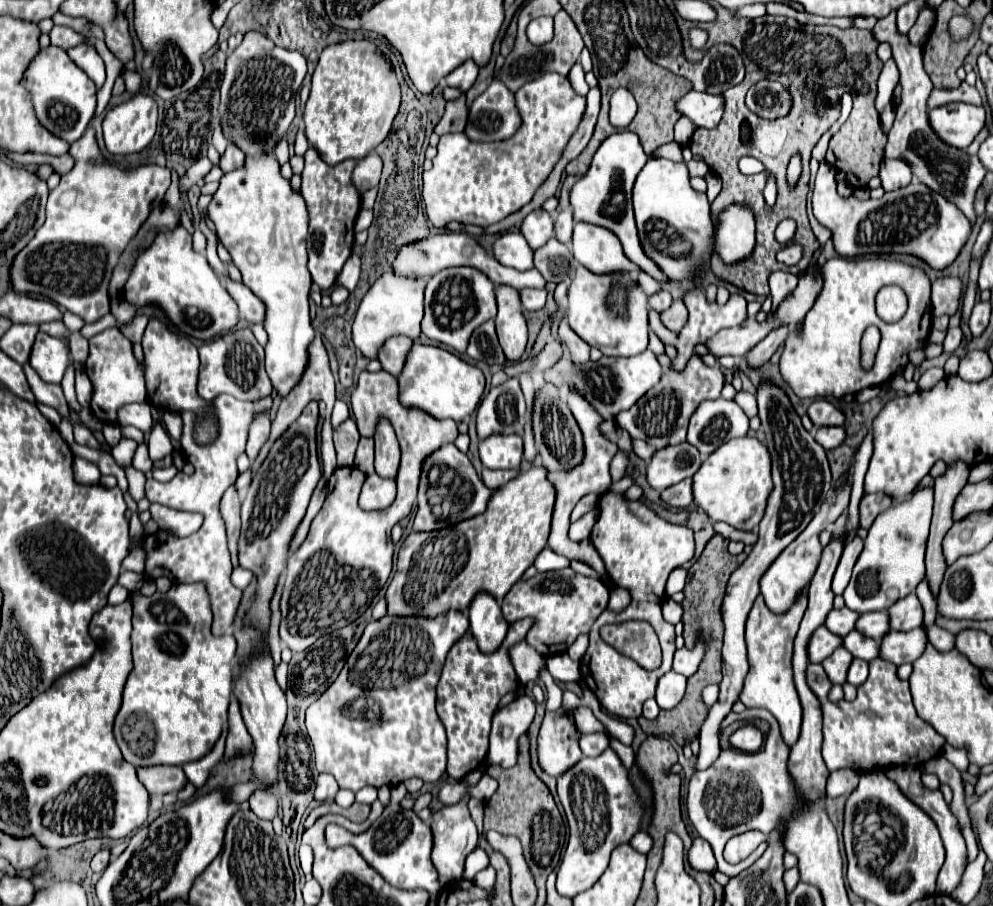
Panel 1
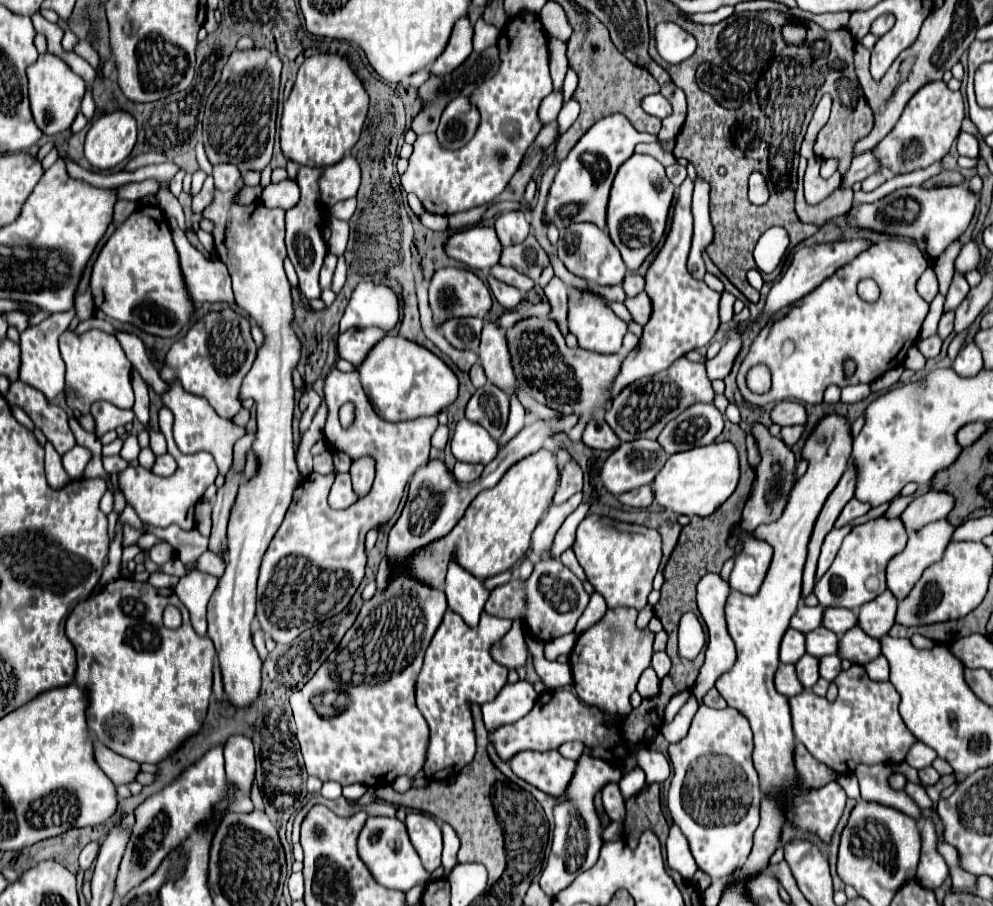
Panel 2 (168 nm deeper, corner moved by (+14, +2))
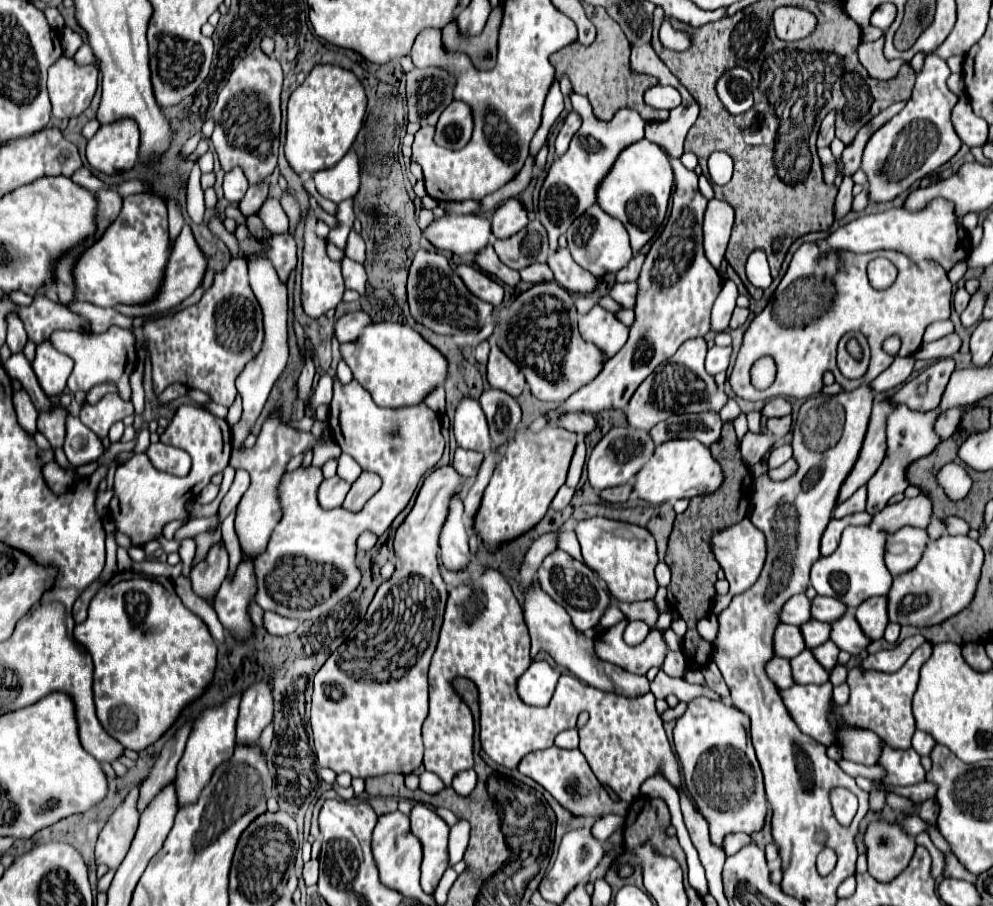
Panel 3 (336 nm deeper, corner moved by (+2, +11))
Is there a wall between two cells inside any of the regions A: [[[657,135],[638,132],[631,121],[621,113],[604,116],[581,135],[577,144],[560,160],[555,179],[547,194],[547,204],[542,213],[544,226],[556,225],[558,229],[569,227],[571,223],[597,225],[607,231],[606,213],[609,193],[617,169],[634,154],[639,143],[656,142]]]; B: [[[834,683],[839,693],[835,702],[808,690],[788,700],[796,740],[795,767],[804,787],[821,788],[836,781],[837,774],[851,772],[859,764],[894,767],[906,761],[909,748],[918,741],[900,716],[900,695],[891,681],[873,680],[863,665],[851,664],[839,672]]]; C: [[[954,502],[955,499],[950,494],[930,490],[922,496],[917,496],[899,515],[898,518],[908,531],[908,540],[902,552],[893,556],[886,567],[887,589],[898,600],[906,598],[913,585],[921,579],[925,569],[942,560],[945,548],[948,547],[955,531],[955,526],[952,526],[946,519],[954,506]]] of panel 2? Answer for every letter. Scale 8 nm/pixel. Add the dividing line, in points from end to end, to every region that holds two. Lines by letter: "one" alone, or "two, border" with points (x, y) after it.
A: one
B: two, border (796, 743), (799, 742), (816, 759), (824, 763), (836, 774)
C: two, border (945, 519), (937, 519), (919, 529), (908, 531)

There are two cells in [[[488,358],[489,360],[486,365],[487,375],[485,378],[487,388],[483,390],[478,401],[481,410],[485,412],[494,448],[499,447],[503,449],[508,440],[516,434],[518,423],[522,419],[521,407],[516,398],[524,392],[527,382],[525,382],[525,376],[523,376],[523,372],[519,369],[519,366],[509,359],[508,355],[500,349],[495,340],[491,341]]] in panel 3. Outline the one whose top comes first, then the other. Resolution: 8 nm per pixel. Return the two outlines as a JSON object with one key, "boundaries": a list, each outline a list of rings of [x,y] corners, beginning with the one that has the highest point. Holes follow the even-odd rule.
{"boundaries":[[[[495,340],[491,341],[487,362],[487,386],[505,391],[512,397],[519,397],[526,389],[527,382],[519,366],[509,359]]],[[[487,386],[478,399],[489,424],[489,434],[494,448],[504,448],[521,421],[521,407],[515,397],[505,391]]]]}

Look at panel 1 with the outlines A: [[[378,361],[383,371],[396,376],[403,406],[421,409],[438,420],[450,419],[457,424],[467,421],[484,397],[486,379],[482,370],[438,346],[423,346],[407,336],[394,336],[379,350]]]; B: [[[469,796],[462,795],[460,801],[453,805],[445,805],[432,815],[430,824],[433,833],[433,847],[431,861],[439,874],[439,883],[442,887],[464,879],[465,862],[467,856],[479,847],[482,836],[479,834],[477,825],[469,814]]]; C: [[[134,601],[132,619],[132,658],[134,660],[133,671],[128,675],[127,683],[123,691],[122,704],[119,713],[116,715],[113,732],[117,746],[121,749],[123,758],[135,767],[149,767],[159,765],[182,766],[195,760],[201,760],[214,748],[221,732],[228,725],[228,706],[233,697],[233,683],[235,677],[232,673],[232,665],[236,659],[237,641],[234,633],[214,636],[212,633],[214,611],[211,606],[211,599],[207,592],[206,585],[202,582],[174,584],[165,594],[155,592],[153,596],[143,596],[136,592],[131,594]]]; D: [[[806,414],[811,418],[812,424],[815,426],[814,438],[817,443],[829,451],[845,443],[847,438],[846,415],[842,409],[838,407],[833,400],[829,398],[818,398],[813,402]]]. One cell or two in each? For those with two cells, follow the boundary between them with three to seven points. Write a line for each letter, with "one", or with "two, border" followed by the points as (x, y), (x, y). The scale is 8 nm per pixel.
A: two, border (414, 341), (407, 354), (404, 366), (396, 377)
B: one
C: one
D: two, border (843, 427), (823, 425), (815, 428)

